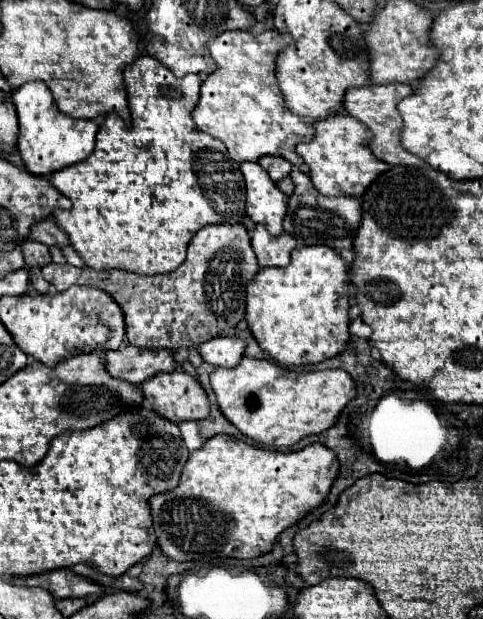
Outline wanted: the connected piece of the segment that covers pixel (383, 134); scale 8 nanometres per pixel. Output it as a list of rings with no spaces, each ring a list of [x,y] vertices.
[[[395,83],[395,85],[369,85],[369,87],[361,87],[361,89],[349,89],[345,93],[345,111],[359,119],[361,123],[365,123],[371,133],[373,139],[369,143],[371,151],[375,153],[377,159],[389,163],[389,165],[425,165],[423,159],[411,155],[407,149],[403,149],[401,145],[401,115],[397,111],[397,103],[405,97],[409,97],[413,93],[413,85],[407,83]]]

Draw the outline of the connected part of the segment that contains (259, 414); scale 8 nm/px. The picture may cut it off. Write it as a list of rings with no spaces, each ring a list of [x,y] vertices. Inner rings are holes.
[[[243,357],[233,369],[215,369],[211,385],[223,415],[249,439],[273,447],[291,447],[307,435],[327,431],[357,395],[355,381],[343,369],[303,373],[289,371],[267,359],[249,357]]]

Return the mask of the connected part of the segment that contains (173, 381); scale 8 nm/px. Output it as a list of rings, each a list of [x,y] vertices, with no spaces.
[[[183,371],[159,373],[147,379],[141,389],[145,399],[153,405],[153,411],[171,423],[201,421],[211,411],[205,389]]]

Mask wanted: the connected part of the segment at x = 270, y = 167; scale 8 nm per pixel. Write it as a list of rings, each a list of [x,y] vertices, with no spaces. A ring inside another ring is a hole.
[[[271,155],[261,157],[257,163],[271,175],[271,179],[275,179],[275,183],[279,183],[283,177],[287,177],[293,169],[293,165],[289,161],[281,159],[281,157],[271,157]]]

